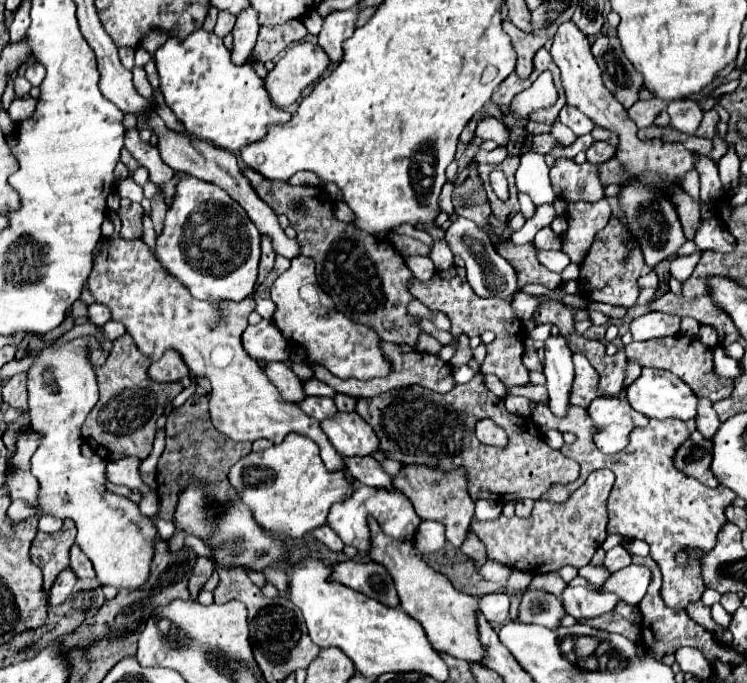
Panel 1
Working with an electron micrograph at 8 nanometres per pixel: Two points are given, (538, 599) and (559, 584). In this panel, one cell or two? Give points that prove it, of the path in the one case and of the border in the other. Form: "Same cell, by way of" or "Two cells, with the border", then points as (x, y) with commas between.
Two cells, with the border (528, 590), (544, 588), (548, 592), (553, 593), (553, 595), (559, 596), (561, 598)

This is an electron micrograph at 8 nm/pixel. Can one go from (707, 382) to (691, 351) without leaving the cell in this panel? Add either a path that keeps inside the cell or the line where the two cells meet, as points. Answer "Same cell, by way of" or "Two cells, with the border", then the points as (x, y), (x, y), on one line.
Same cell, by way of (704, 380)

